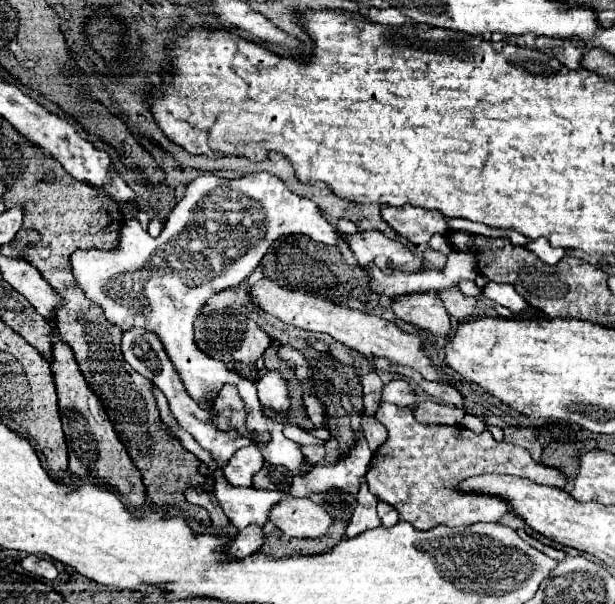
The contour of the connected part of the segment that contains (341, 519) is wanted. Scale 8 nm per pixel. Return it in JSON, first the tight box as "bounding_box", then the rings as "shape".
{"bounding_box":[261,506,349,558],"shape":[[[333,506],[333,526],[329,532],[319,540],[299,540],[299,538],[287,538],[279,528],[269,532],[269,544],[261,548],[263,554],[273,554],[277,558],[281,556],[295,556],[295,554],[321,554],[329,552],[343,536],[349,522],[349,510],[345,506]]]}

